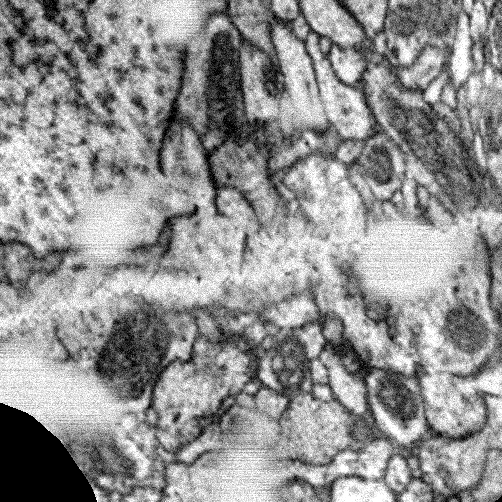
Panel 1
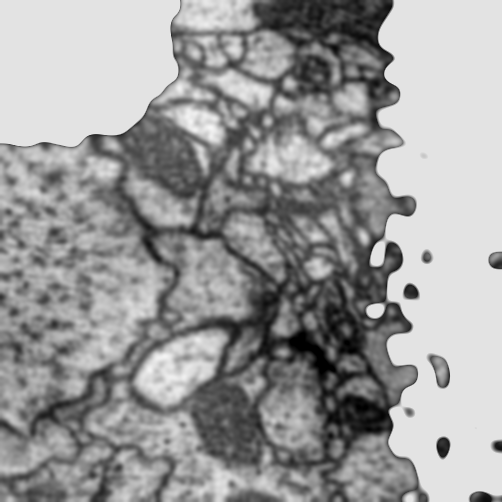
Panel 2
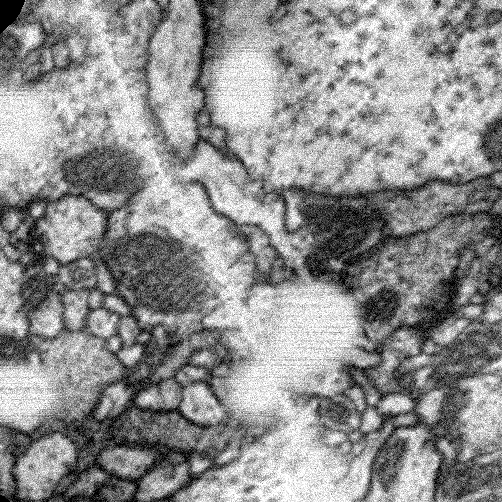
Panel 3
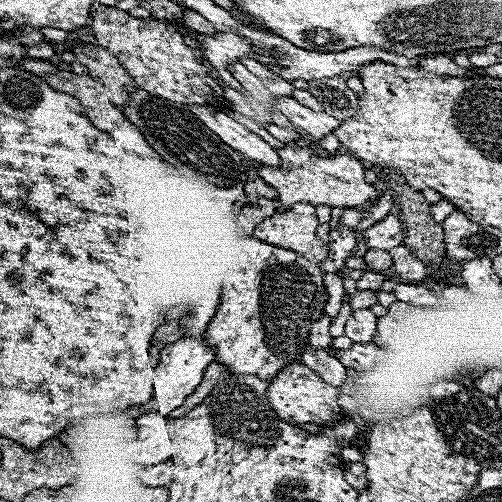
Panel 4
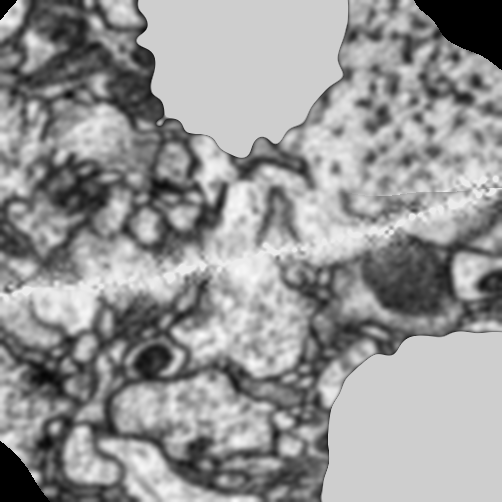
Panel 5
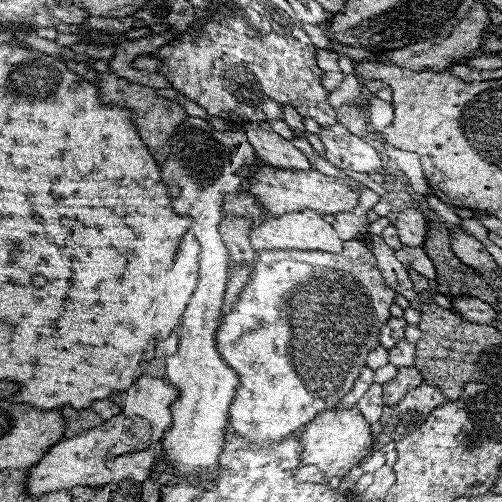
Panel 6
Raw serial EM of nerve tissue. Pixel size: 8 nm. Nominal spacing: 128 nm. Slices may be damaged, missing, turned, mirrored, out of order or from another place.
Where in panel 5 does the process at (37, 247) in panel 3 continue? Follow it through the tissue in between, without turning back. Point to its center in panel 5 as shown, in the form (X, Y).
(93, 137)

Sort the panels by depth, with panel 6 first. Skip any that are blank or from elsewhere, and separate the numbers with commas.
6, 3, 4, 2, 1, 5

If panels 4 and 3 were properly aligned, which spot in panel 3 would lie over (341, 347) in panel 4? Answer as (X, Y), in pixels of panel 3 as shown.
(102, 293)

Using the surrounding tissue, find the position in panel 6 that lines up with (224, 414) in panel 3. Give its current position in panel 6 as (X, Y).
(396, 213)

